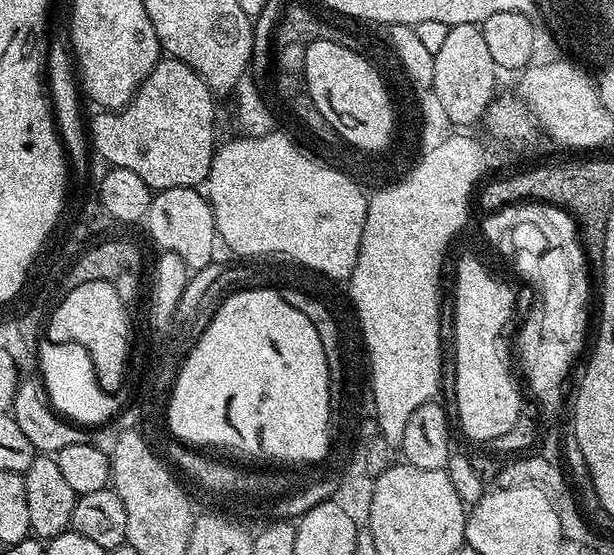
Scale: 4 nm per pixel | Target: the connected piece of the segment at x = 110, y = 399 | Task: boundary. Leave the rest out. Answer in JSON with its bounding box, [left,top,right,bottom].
[37,340,120,427]

